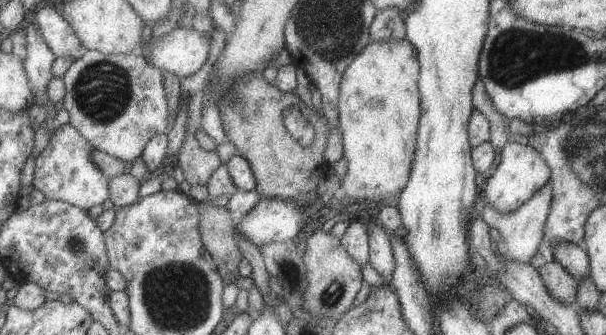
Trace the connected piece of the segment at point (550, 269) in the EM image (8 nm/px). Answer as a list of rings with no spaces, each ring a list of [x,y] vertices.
[[[553,261],[536,268],[536,271],[548,289],[548,295],[552,295],[564,305],[574,305],[577,282],[570,277],[566,269]]]

